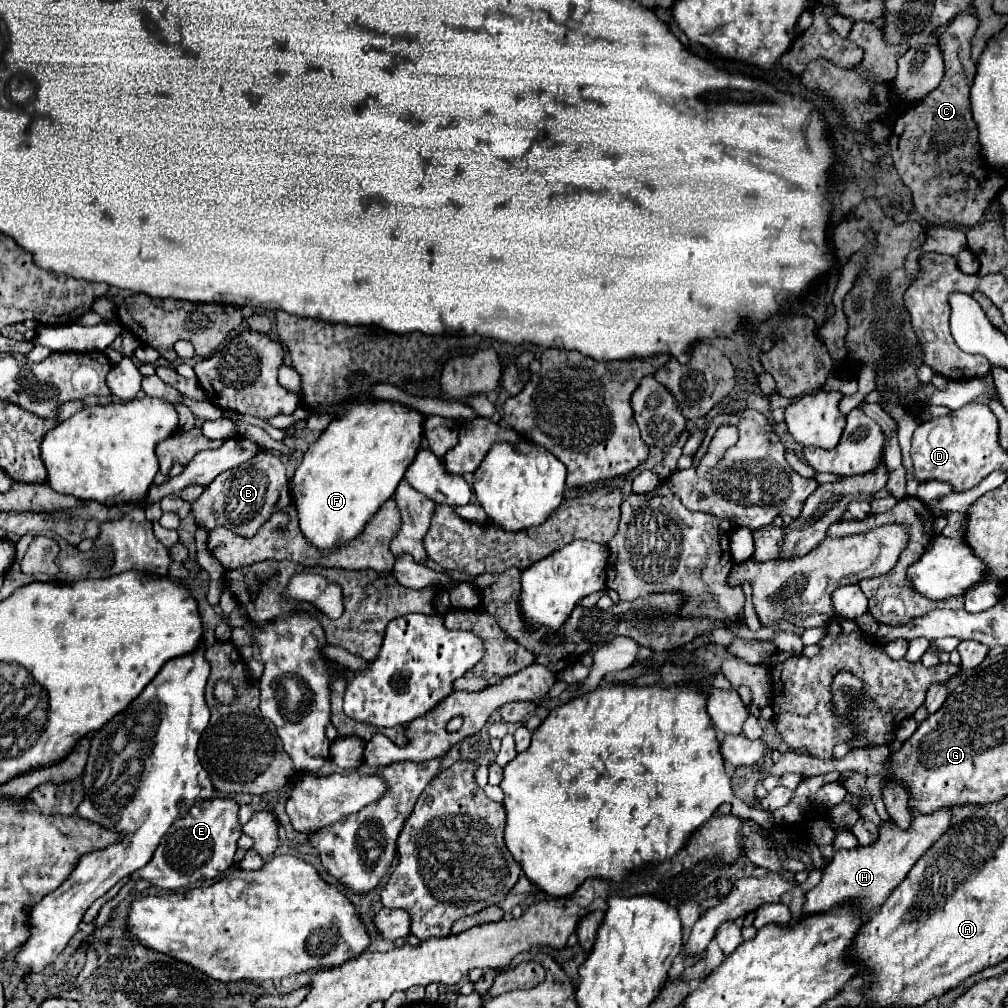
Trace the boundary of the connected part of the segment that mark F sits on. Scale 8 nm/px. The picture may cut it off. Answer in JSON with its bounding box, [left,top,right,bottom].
[290,401,422,551]

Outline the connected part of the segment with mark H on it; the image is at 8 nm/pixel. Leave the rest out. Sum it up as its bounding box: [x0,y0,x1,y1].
[804,807,954,915]

